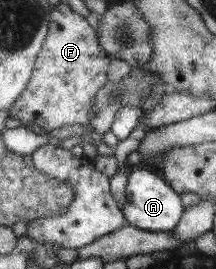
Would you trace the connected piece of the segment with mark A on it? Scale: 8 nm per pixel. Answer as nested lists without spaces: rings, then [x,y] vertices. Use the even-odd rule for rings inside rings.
[[[137,169],[132,171],[127,178],[125,188],[125,204],[123,213],[128,219],[128,224],[148,232],[168,232],[175,228],[182,220],[185,208],[180,204],[180,196],[173,191],[162,178],[148,170]]]

